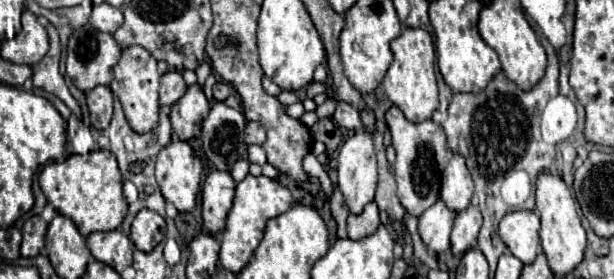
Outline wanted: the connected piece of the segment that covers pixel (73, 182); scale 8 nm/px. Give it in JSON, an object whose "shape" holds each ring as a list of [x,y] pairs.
{"shape":[[[100,149],[88,155],[70,155],[64,161],[48,163],[38,181],[46,199],[58,213],[70,217],[84,237],[94,231],[118,229],[128,213],[128,203],[124,201],[122,193],[122,175],[112,151]]]}

